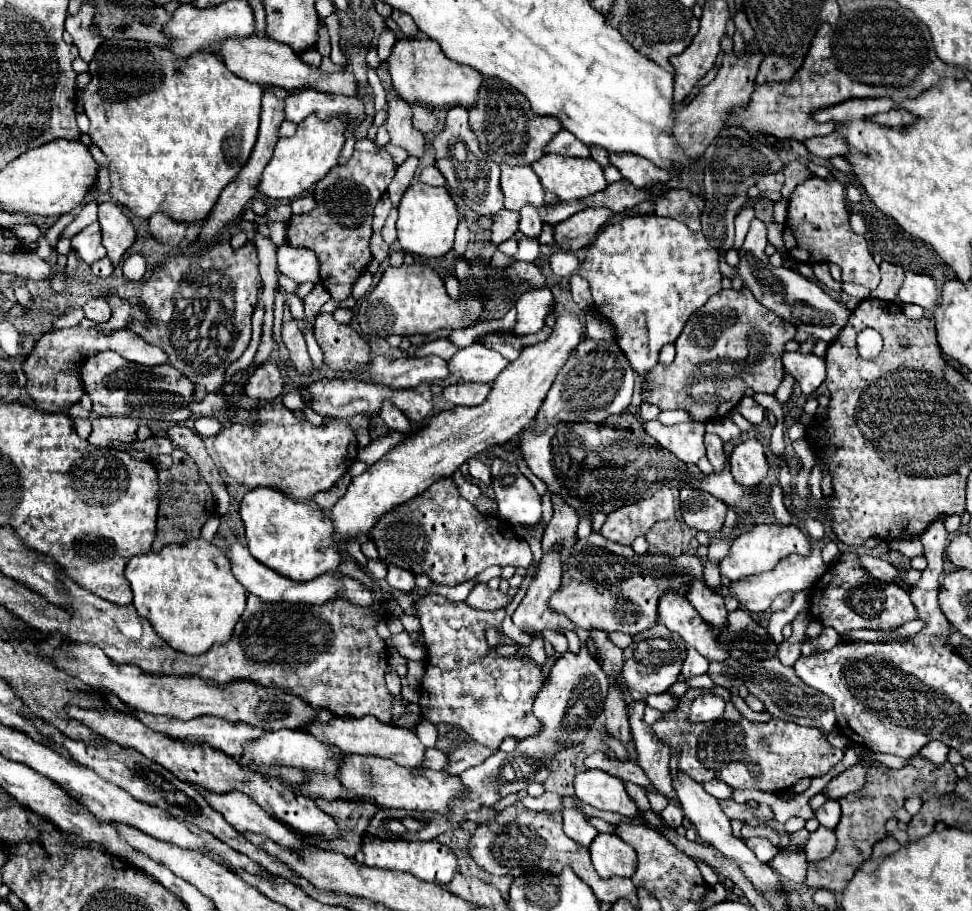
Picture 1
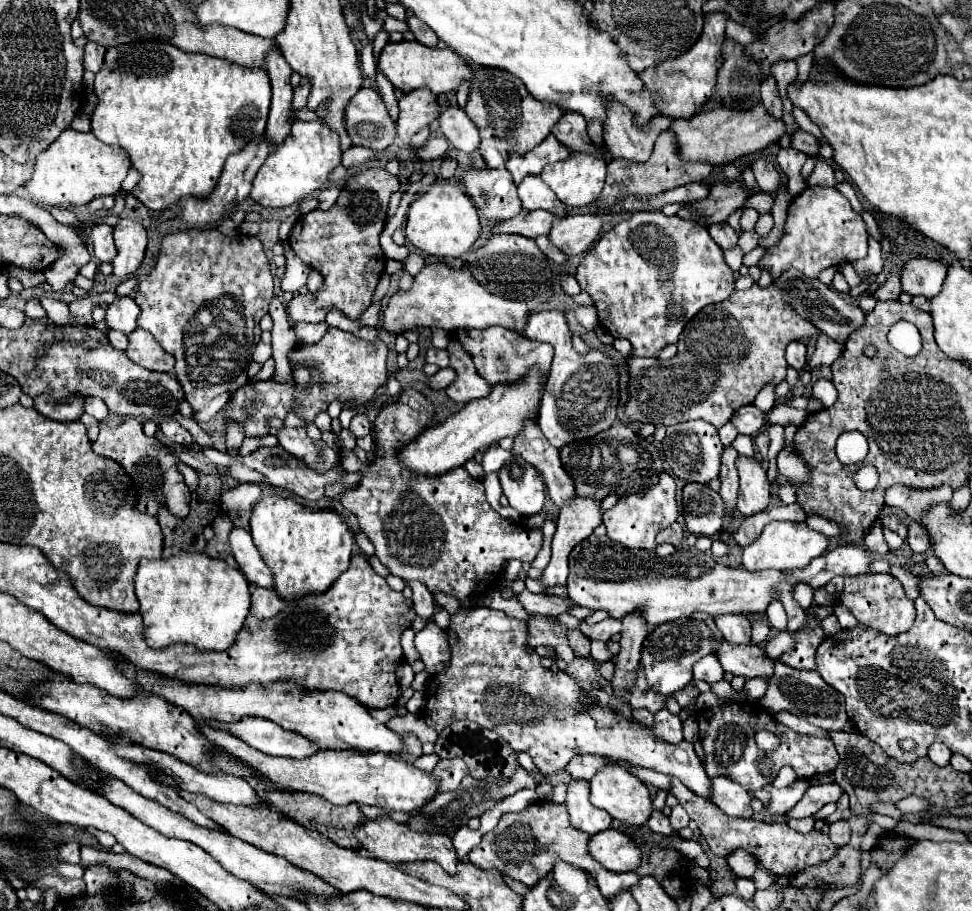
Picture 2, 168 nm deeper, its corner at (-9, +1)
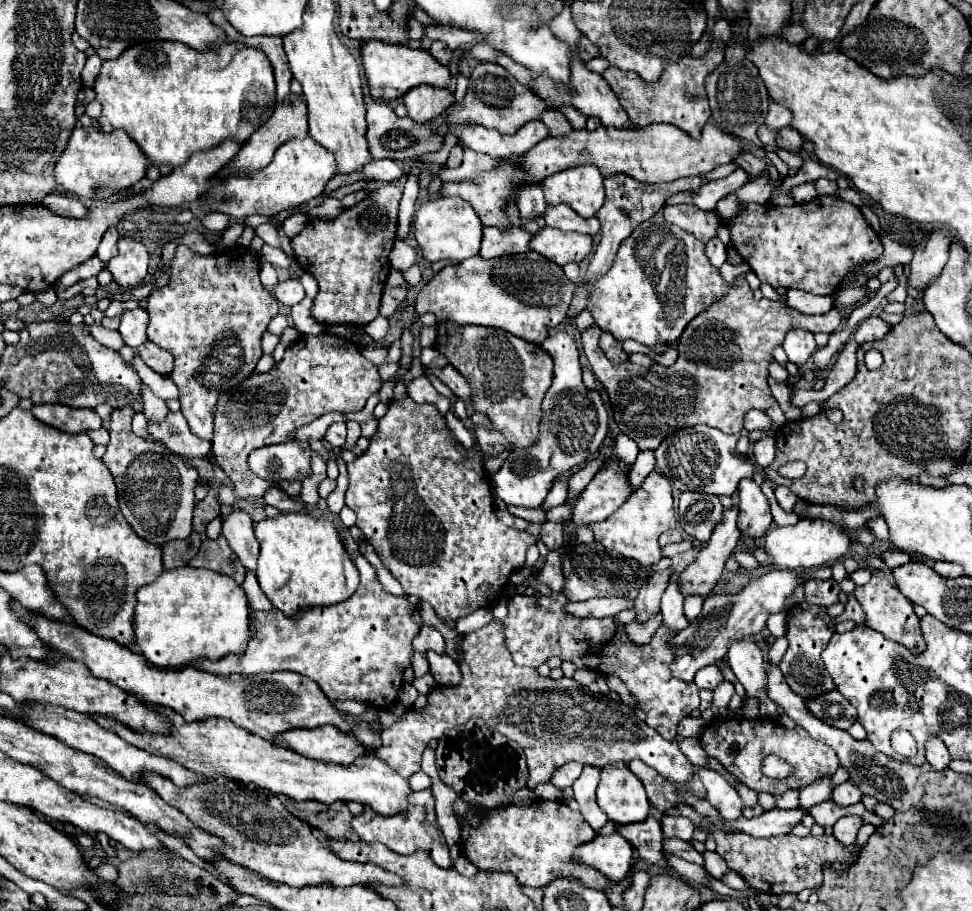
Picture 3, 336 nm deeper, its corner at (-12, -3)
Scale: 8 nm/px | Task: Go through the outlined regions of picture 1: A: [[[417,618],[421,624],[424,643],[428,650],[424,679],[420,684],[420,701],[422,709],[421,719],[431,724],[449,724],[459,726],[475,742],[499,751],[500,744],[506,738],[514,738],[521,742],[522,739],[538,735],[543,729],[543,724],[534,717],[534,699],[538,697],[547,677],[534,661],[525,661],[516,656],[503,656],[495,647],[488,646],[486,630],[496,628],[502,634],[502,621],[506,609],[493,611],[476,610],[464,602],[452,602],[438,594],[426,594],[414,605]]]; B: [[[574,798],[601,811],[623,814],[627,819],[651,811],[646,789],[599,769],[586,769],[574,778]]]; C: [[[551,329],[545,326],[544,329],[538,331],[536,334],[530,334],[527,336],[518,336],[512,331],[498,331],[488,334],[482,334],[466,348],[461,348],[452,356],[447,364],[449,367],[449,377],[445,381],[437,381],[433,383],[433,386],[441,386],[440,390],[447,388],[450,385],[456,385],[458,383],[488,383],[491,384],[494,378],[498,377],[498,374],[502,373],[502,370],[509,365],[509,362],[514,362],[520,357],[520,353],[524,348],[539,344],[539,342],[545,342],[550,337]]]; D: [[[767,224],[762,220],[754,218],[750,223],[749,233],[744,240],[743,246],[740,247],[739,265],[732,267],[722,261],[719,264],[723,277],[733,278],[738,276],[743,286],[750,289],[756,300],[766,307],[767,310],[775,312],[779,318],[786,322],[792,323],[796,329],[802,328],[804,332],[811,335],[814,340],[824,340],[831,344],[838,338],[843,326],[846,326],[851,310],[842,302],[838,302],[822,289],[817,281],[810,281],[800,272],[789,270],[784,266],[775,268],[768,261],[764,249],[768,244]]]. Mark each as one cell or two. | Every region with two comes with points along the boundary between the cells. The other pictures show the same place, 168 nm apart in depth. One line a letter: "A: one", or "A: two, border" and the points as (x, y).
A: one
B: two, border (625, 782), (625, 791), (635, 804), (639, 815)
C: two, border (476, 339), (478, 342), (496, 350), (508, 363)
D: one

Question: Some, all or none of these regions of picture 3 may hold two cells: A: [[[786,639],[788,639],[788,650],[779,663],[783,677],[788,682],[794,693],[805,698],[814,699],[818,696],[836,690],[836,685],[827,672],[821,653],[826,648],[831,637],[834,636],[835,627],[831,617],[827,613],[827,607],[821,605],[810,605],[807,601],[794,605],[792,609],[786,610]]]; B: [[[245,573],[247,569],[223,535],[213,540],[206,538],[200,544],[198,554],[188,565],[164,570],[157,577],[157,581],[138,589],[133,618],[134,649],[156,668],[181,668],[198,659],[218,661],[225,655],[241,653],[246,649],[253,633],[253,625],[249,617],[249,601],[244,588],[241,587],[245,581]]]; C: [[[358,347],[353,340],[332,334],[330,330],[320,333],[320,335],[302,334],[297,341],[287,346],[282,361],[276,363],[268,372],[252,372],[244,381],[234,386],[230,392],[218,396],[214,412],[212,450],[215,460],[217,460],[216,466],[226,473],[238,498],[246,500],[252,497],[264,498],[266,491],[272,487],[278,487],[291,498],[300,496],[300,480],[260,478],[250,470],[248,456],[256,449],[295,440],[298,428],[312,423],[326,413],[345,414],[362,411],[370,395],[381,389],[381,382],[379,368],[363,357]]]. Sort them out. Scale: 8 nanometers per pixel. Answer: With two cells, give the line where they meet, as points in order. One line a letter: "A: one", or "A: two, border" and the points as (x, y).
A: one
B: two, border (188, 566), (209, 568), (212, 571), (229, 576), (237, 584), (241, 585)
C: one

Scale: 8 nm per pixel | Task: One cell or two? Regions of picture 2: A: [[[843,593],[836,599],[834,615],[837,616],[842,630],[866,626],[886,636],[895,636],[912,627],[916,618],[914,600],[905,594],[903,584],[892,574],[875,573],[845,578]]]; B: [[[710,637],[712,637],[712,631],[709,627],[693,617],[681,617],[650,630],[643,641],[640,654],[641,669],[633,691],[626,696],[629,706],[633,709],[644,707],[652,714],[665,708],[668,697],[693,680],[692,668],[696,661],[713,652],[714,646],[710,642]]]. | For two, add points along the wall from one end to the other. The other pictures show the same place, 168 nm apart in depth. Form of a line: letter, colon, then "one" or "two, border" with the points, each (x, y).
A: two, border (835, 602), (843, 605), (860, 624)
B: two, border (641, 668), (647, 685), (662, 695), (668, 696)

